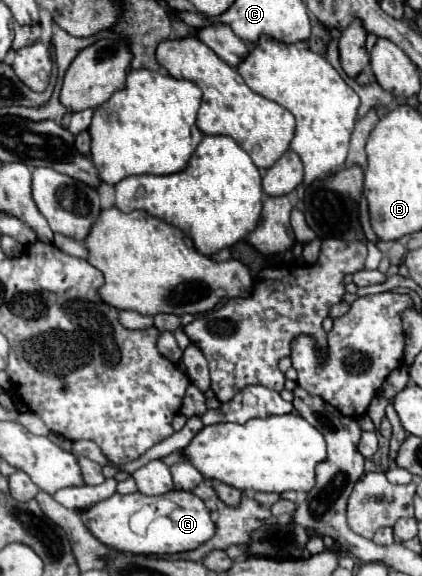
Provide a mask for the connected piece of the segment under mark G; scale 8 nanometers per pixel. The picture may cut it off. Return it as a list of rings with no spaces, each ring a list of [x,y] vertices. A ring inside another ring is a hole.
[[[170,491],[160,497],[146,497],[142,493],[130,493],[130,495],[114,493],[110,499],[100,501],[96,505],[92,505],[90,509],[86,509],[82,513],[82,521],[92,531],[92,535],[98,541],[102,541],[106,547],[118,549],[124,553],[136,553],[136,555],[140,555],[140,553],[172,555],[172,553],[192,551],[192,549],[200,547],[202,543],[206,543],[216,533],[216,525],[212,521],[210,509],[206,507],[206,503],[200,497],[196,497],[190,491]],[[162,499],[170,501],[170,511],[166,511],[164,515],[156,513],[152,523],[148,521],[142,529],[136,529],[132,525],[132,519],[136,515],[140,515],[140,511],[144,511],[150,505],[160,503]]]

